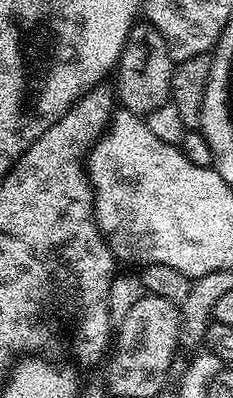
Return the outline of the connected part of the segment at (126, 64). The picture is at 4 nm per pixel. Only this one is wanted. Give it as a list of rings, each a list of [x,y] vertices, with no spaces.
[[[137,21],[128,30],[120,61],[114,68],[114,95],[125,111],[147,117],[154,109],[169,102],[172,94],[172,68],[174,64],[166,49],[166,41],[158,29],[147,21]]]

